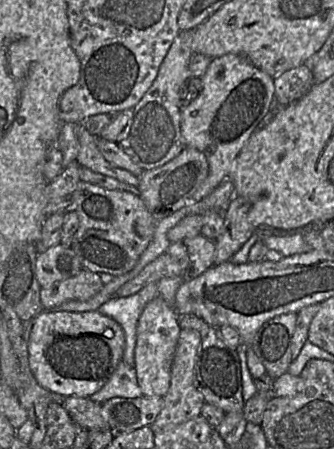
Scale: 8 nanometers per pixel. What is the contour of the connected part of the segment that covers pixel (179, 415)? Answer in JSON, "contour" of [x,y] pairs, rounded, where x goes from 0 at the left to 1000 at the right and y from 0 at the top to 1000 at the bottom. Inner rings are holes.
{"contour":[[[542,733],[512,815],[512,844],[503,873],[488,882],[488,906],[464,940],[449,949],[461,964],[503,947],[533,947],[599,927],[614,900],[608,880],[581,857],[581,813],[602,768],[602,748],[575,733]]]}

